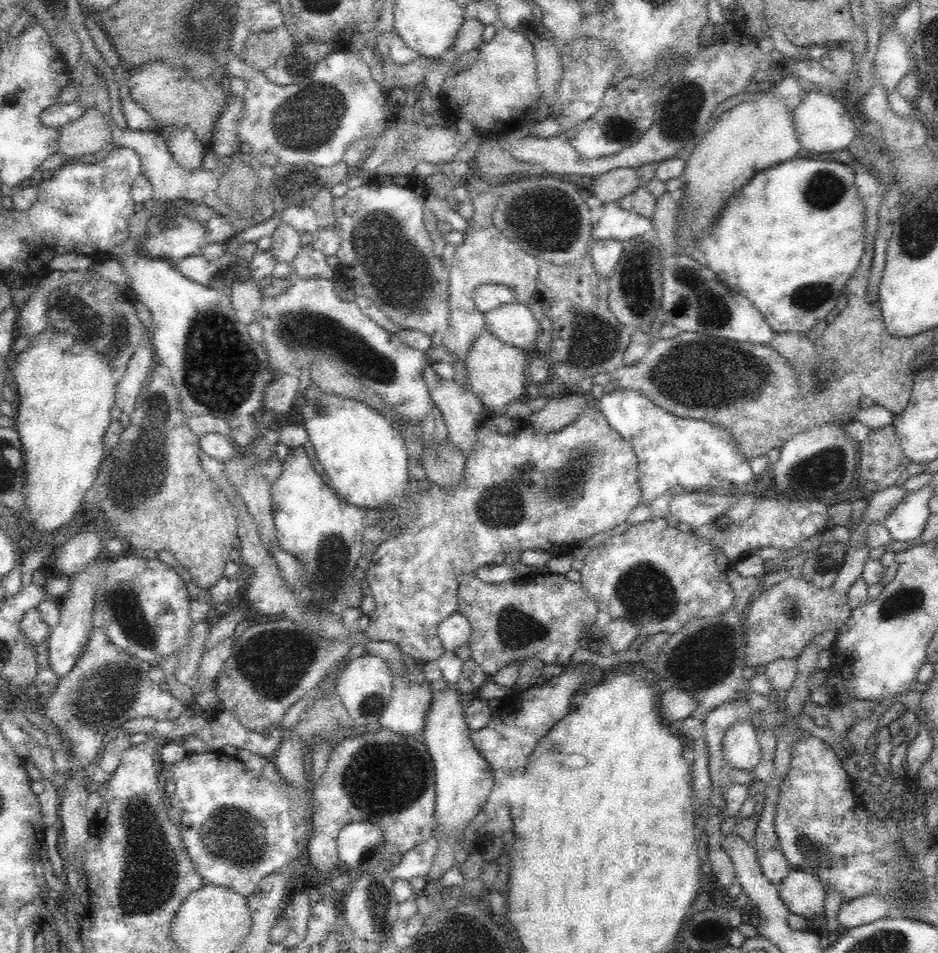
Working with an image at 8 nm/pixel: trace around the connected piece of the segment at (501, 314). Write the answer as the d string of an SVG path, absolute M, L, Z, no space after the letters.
M516 300L483 313L484 326L498 340L524 350L540 338L540 326L527 304Z

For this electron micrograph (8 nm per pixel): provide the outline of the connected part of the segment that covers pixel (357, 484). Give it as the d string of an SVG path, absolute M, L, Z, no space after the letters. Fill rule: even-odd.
M337 394L302 400L301 410L308 438L337 495L354 506L383 511L404 496L410 473L408 450L402 431L373 408Z

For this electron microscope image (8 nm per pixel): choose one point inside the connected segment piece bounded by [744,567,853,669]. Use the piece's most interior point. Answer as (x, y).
(780, 622)

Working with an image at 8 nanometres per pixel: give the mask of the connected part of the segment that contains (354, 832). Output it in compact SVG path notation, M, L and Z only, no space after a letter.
M369 822L345 824L337 836L337 851L342 862L360 872L376 871L382 867L385 851L384 833Z

